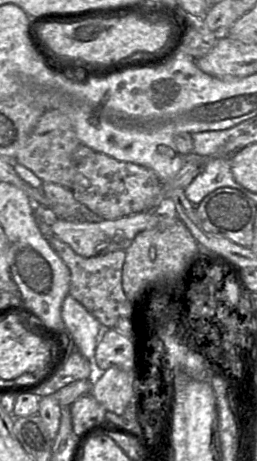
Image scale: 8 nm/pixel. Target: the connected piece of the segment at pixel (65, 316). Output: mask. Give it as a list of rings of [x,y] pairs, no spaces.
[[[67,295],[62,302],[61,316],[71,336],[71,348],[87,359],[94,359],[97,334],[102,324],[79,301]]]

